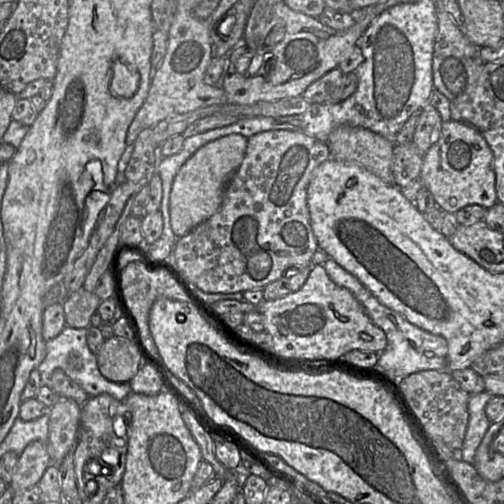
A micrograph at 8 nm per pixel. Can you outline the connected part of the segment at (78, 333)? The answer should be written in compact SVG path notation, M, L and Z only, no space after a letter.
M65 326L55 338L46 341L46 356L36 368L40 374L41 385L50 387L50 377L55 369L61 369L76 384L81 386L89 395L94 397L107 393L124 401L132 392L129 382L112 382L106 379L98 369L97 358L87 345L86 328L71 328Z

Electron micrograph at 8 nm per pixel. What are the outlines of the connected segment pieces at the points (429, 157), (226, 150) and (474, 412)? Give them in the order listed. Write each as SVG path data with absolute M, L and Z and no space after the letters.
M450 120L442 122L440 138L424 155L419 178L401 192L407 200L415 202L419 191L425 188L433 195L441 210L455 214L468 205L479 205L485 209L495 205L498 202L495 181L493 153L482 134L467 123Z
M230 134L199 148L177 172L169 199L170 224L176 237L183 237L220 208L226 186L239 168L247 147L247 138Z
M487 391L470 395L468 401L469 422L461 450L461 460L474 465L477 450L490 427L486 405L492 399Z

